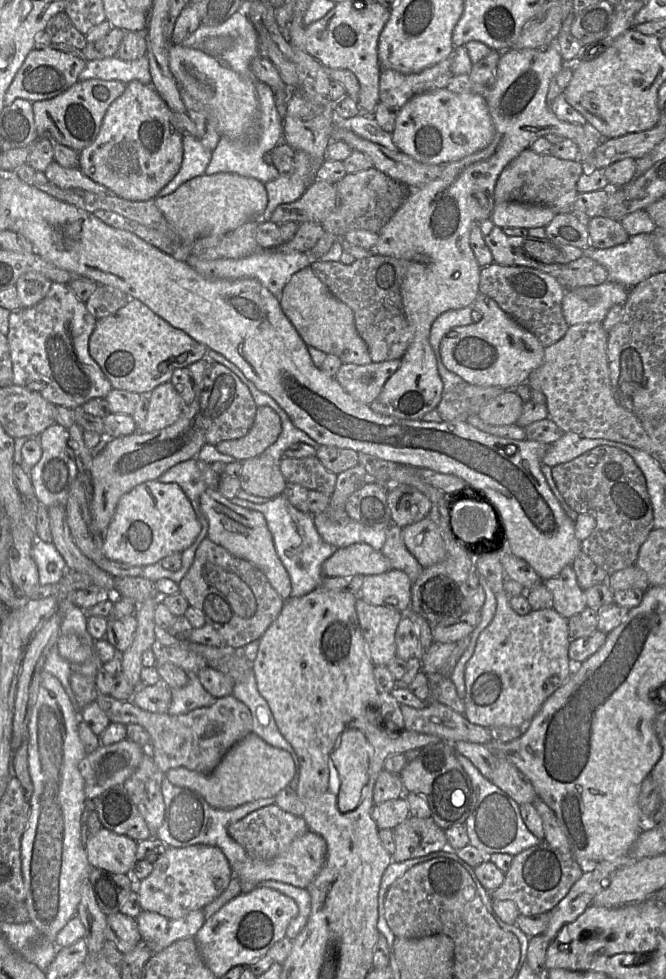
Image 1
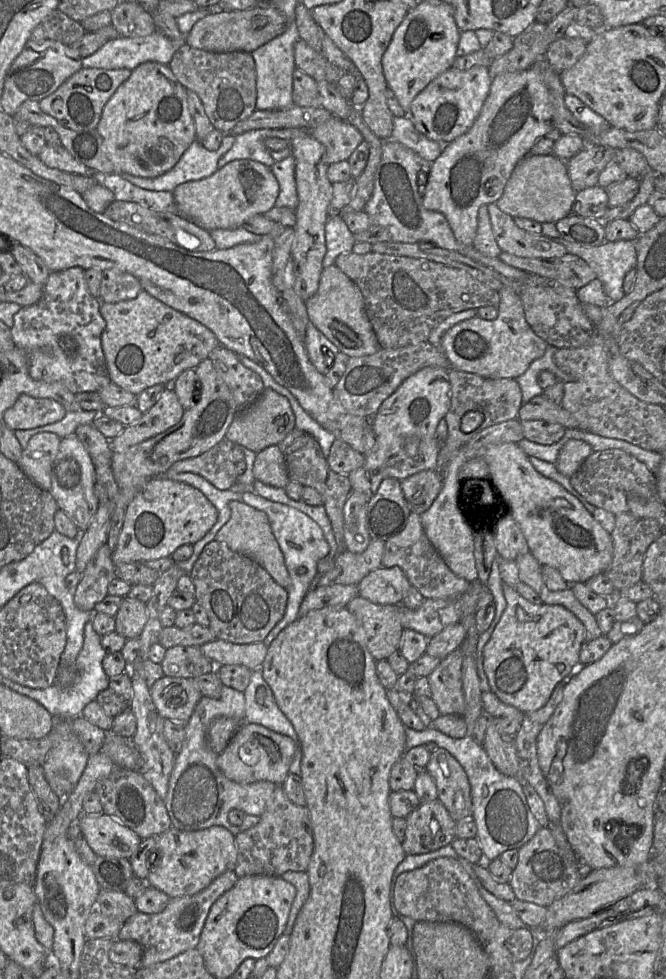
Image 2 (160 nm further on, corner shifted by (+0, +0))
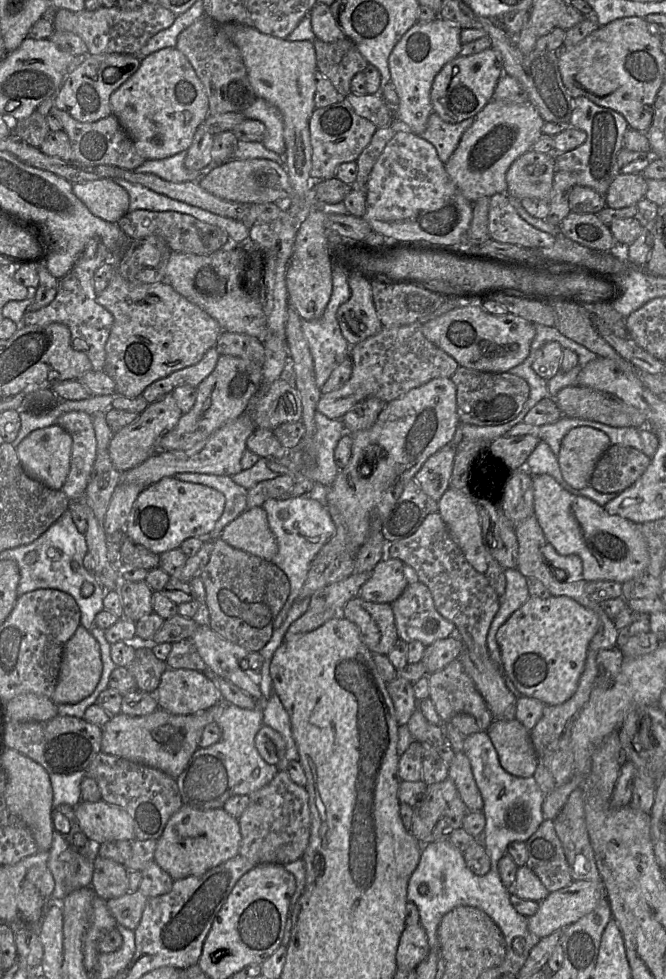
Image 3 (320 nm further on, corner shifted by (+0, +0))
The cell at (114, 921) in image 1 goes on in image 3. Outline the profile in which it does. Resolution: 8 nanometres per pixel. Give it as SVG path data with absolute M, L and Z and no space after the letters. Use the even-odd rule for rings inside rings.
M96 856L91 887L104 900L121 897L129 892L128 870L113 860Z

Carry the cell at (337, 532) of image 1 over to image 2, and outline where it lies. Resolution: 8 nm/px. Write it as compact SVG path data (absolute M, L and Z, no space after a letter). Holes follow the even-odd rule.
M371 539L362 553L343 550L334 559L334 566L316 578L315 586L358 585L371 571L381 566L385 541Z

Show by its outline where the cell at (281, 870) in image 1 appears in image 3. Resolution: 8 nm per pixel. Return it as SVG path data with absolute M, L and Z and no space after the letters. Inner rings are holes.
M279 770L268 784L248 797L249 803L238 818L241 834L238 854L255 865L285 865L302 858L310 836L310 811L305 787L295 784L287 771Z

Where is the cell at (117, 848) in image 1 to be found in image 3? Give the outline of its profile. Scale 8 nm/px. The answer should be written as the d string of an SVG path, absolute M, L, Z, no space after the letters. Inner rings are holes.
M102 799L97 802L80 801L74 807L74 813L80 829L95 845L135 839L132 818L119 806Z

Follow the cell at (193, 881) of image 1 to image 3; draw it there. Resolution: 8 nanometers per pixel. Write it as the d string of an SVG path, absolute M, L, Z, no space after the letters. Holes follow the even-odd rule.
M182 805L168 820L156 841L155 861L173 880L189 876L199 877L211 868L236 856L239 852L241 834L238 819L223 808L198 810Z

